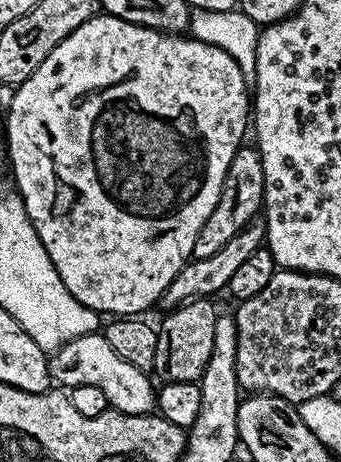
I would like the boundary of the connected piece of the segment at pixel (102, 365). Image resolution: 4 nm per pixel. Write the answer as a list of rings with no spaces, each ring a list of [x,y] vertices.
[[[89,332],[86,336],[61,344],[57,350],[49,353],[48,359],[51,381],[63,389],[96,386],[99,390],[104,390],[106,403],[113,411],[133,416],[148,416],[155,411],[155,381],[147,373],[136,370],[136,366],[124,362],[124,358],[120,358],[120,354],[116,354],[116,350],[108,346],[105,335]]]

